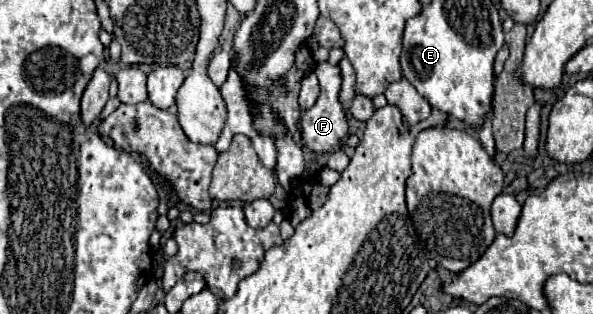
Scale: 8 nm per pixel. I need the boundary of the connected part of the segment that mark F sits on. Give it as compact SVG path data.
M320 62L314 72L320 80L320 96L318 96L316 104L312 108L308 108L302 116L302 144L314 156L320 156L320 154L336 152L340 148L340 140L348 136L348 116L340 102L340 86L342 86L340 68L330 66L328 62Z

